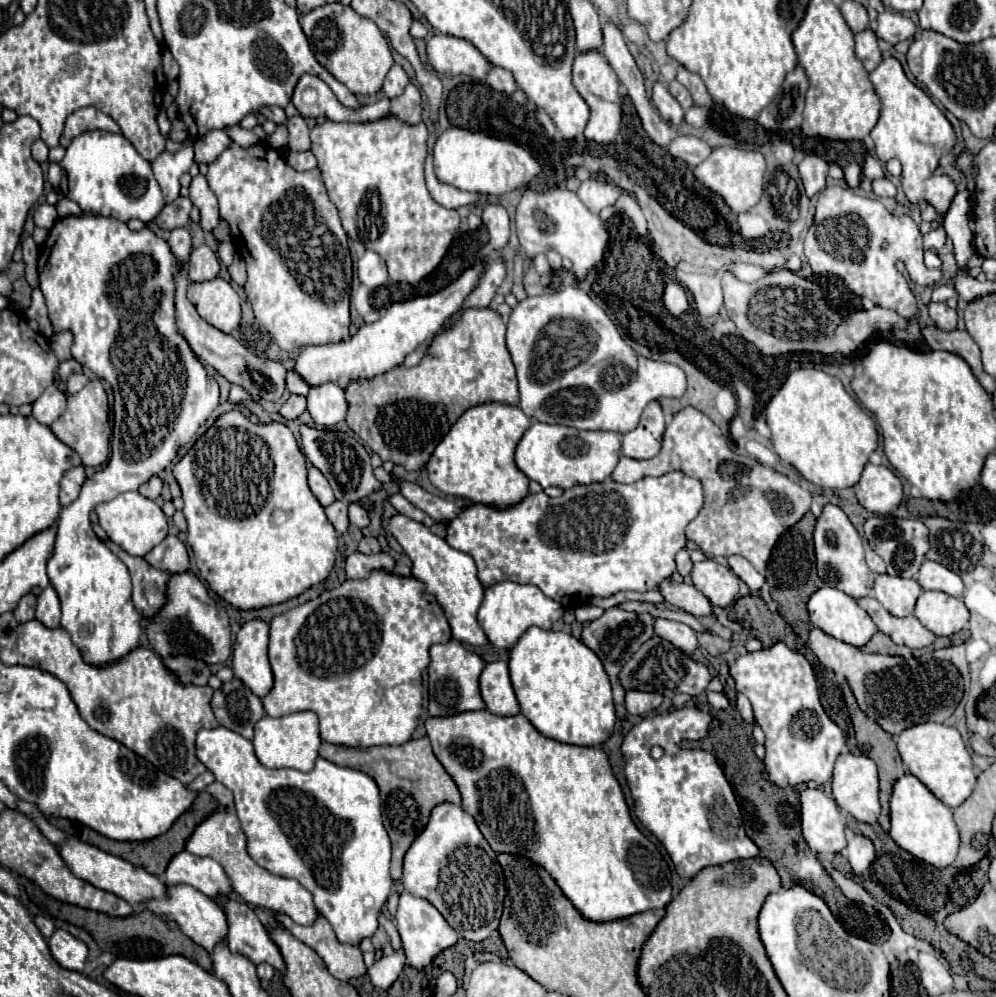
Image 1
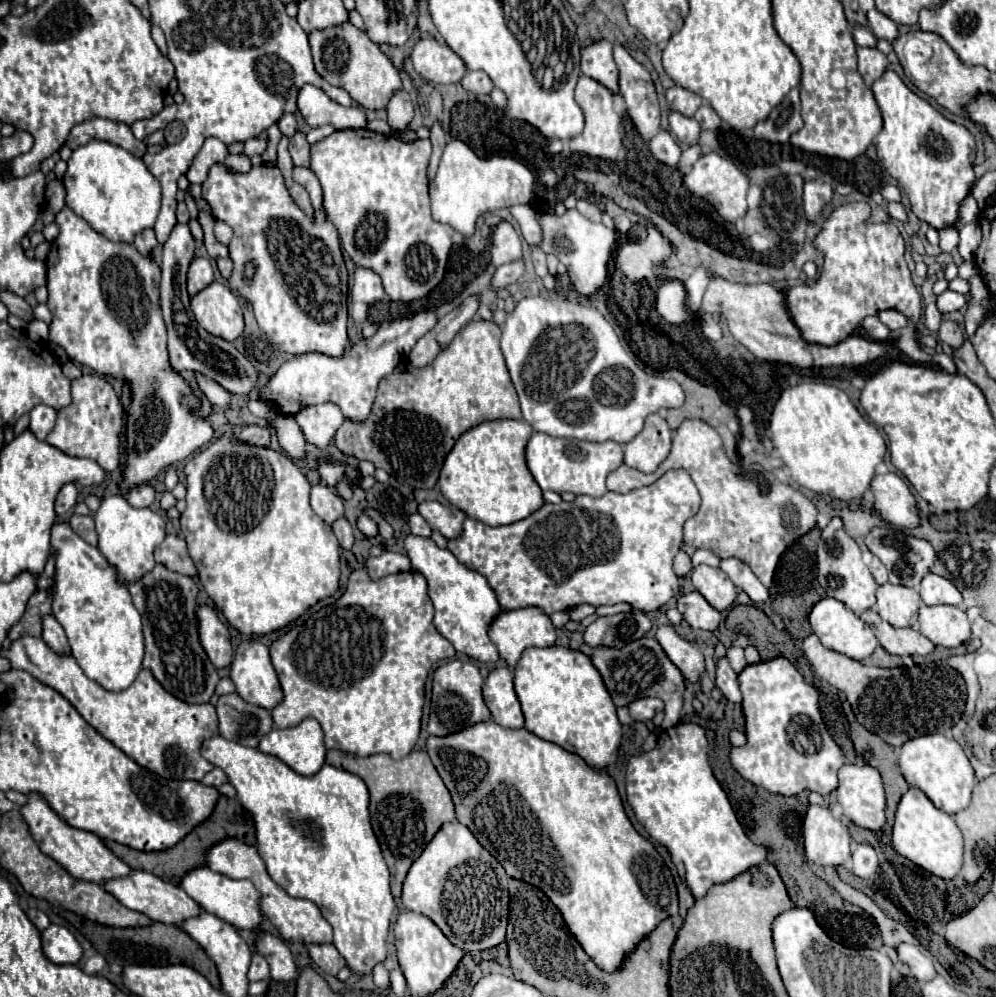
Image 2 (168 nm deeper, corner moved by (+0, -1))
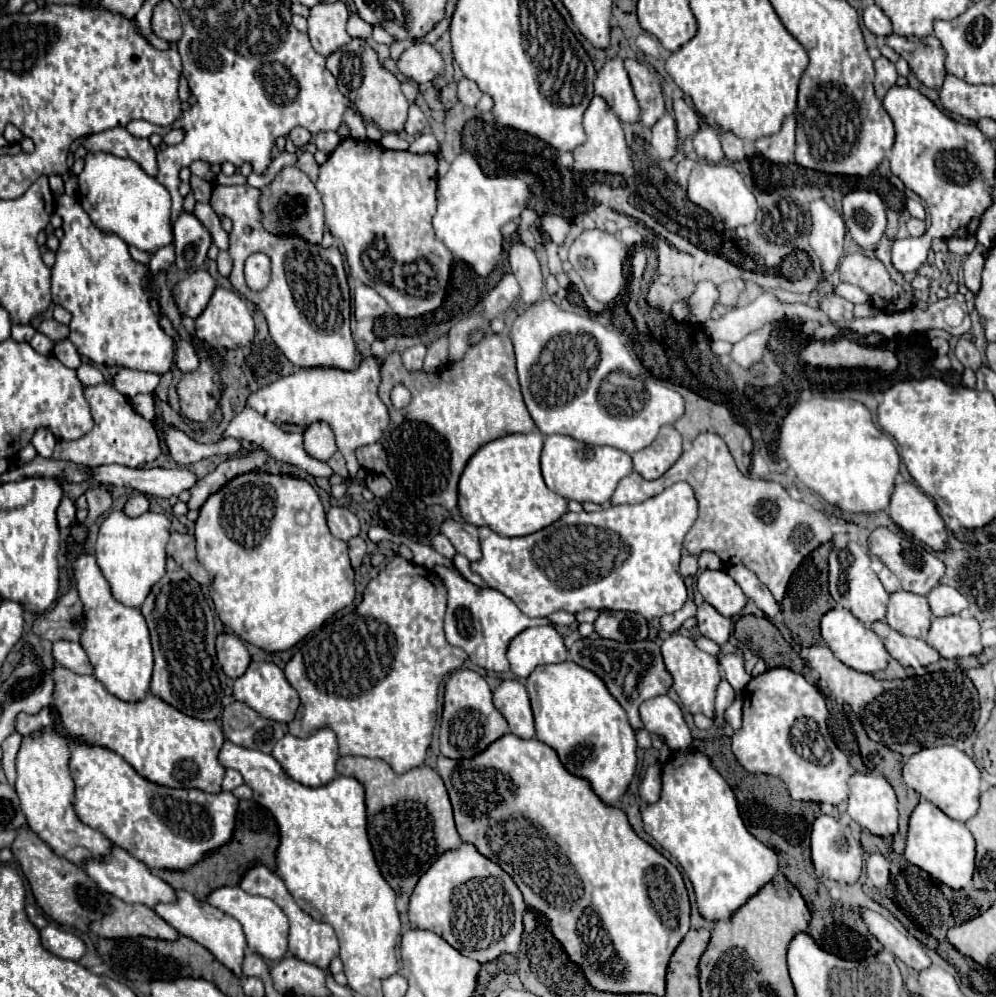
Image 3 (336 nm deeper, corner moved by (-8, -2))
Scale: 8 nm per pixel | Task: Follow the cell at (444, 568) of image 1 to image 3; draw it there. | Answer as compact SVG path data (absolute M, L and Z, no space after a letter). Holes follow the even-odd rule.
M435 565L433 571L443 579L443 583L447 585L447 593L449 593L447 595L447 615L445 615L447 641L455 647L461 647L469 655L471 663L475 663L487 671L495 671L495 673L509 671L507 647L509 647L511 639L517 637L527 627L549 623L545 617L529 619L527 615L523 615L517 609L517 605L509 597L505 597L497 589L481 589L481 587L471 585L455 569Z

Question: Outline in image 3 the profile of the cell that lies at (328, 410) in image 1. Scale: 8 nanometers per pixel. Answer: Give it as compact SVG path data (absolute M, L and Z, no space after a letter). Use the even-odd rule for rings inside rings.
M315 423L305 429L303 447L311 457L315 457L319 461L329 461L329 457L337 451L335 437L333 437L331 429L327 429L327 425L323 425L323 423Z

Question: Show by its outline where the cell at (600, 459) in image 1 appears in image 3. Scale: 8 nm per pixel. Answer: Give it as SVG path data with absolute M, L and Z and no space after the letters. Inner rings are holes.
M549 435L543 443L541 455L541 471L547 487L559 493L565 499L573 499L579 503L591 501L605 505L609 503L617 483L633 473L631 455L615 449L615 447L595 447L581 441L575 441L567 435Z

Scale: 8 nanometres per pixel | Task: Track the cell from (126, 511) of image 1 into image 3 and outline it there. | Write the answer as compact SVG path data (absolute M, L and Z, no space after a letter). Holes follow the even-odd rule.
M113 511L99 527L95 543L95 559L103 577L111 585L111 595L127 605L141 609L153 585L165 573L165 545L169 541L169 519L163 513L147 511L141 517L127 517L121 511Z

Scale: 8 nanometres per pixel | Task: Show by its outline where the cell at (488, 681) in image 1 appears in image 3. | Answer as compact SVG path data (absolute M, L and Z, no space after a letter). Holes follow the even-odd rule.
M519 679L503 681L493 691L493 705L507 719L513 735L517 735L521 739L535 737L533 713L531 713L531 705L529 705L527 687L523 681L519 681Z

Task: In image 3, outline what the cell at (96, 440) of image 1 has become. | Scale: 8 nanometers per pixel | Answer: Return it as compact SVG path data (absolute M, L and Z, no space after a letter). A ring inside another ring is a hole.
M109 383L85 387L85 399L89 401L95 427L77 441L57 441L53 457L67 459L87 467L99 467L107 463L119 463L125 467L139 467L155 461L161 455L161 445L157 437L157 429L145 421L129 403L125 395L115 391Z

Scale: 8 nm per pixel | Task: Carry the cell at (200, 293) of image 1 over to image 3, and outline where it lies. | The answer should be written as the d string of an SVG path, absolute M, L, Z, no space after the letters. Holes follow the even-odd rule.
M217 287L209 305L201 313L201 317L195 319L195 337L205 341L213 349L245 347L255 337L253 311L247 306L247 301L239 297L235 291L227 291L223 287Z

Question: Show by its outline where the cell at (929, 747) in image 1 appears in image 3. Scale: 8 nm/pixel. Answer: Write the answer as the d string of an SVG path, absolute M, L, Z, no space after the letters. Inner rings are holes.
M953 745L921 749L919 753L911 755L903 767L903 779L913 791L937 805L955 821L967 821L979 809L979 769L969 755Z

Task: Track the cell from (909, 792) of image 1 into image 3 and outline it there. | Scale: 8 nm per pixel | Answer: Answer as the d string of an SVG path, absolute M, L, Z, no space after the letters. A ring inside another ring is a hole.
M921 799L909 819L909 835L905 857L909 863L927 871L933 879L949 885L951 889L963 889L971 883L975 871L975 839L965 823L947 817L939 807Z

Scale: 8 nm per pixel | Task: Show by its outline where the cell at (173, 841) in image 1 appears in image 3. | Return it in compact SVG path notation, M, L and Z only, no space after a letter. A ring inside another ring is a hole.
M249 799L249 801L239 803L235 837L223 849L207 855L203 861L199 861L197 865L193 865L187 871L181 871L181 873L153 871L153 873L159 875L163 881L167 881L173 889L185 889L195 899L207 901L209 893L213 893L219 887L237 887L239 881L243 879L243 873L247 873L247 869L255 867L255 863L267 865L271 871L275 871L277 869L277 861L275 861L277 847L279 847L279 827L277 827L273 815L265 807L259 807L253 799Z

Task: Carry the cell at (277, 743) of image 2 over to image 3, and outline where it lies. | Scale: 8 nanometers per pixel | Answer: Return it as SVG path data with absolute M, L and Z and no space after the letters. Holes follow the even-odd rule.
M321 729L307 739L299 739L299 737L293 737L287 733L283 739L277 741L271 755L283 767L283 771L287 773L289 779L293 779L305 787L321 787L337 777L335 763L339 759L339 751L337 751L337 737L331 729Z

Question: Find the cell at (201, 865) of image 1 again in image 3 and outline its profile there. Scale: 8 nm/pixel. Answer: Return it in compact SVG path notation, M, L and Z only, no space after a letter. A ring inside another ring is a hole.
M221 887L215 889L215 893L209 895L209 903L223 911L225 915L231 915L237 919L243 927L245 941L251 951L261 955L267 961L279 961L287 953L287 935L289 935L289 921L285 913L267 897L251 897L249 893L243 893L239 887Z

